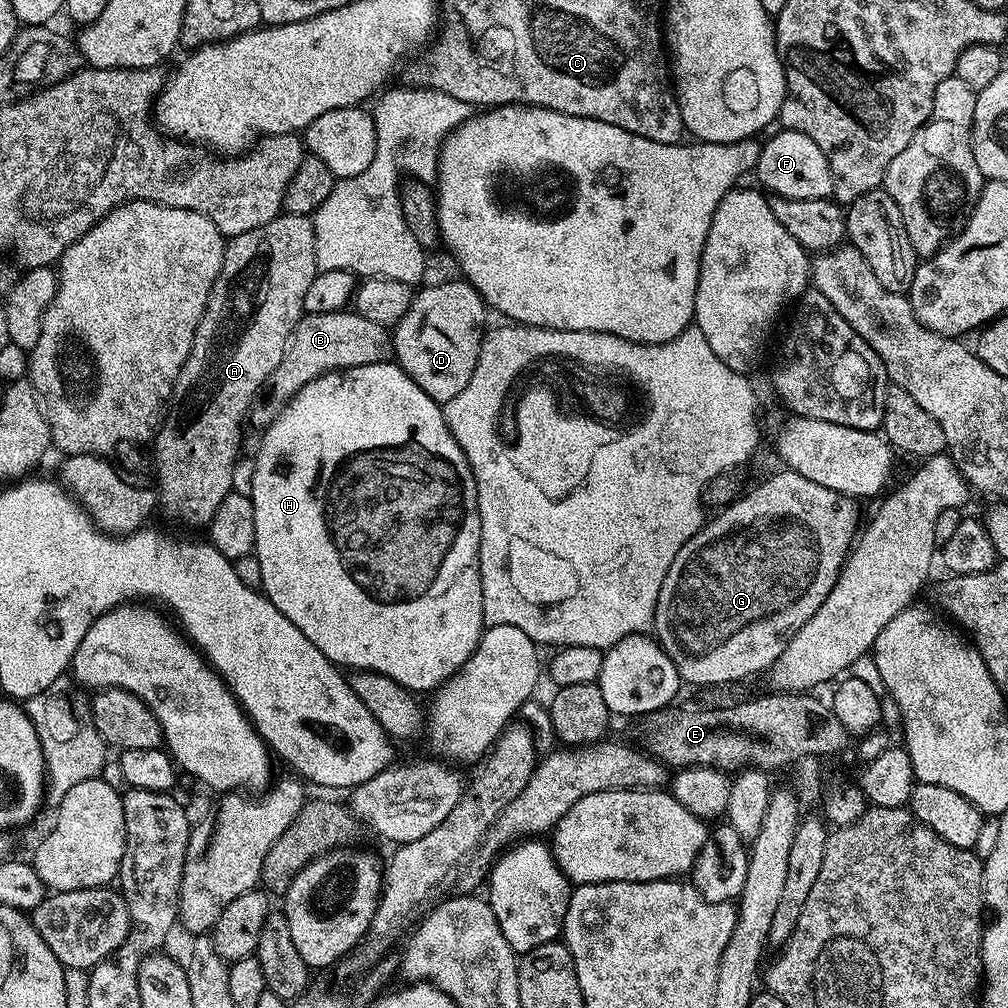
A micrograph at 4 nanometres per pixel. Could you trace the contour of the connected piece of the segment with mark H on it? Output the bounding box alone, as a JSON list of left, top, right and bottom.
[250,362,486,694]

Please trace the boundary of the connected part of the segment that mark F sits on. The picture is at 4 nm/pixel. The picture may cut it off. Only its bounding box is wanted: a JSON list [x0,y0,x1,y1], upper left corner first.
[754,130,832,200]

